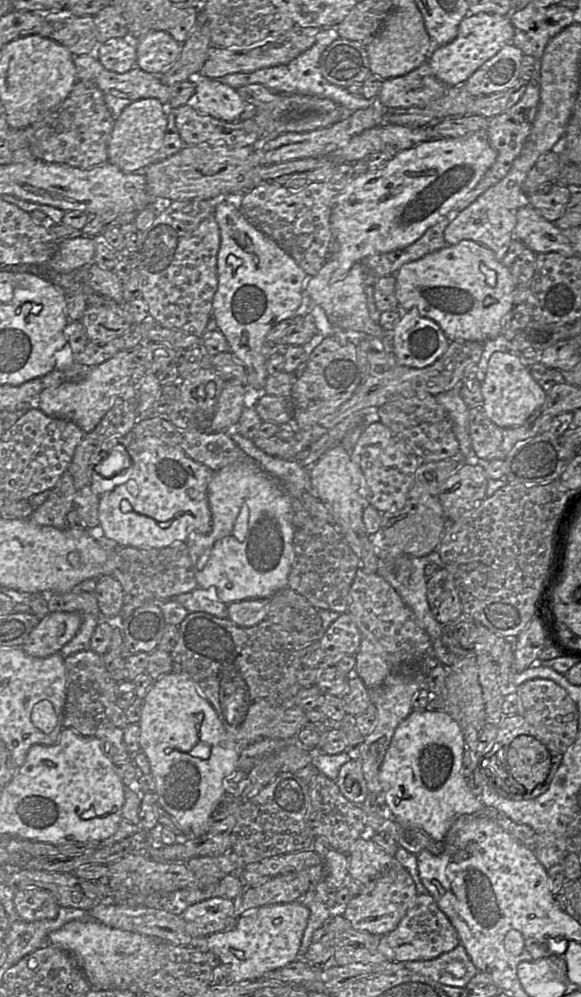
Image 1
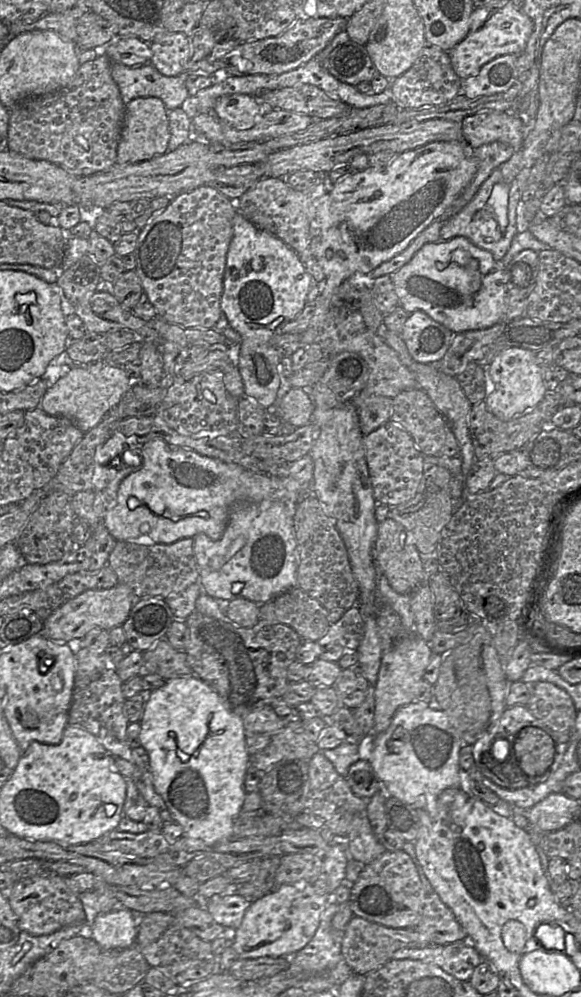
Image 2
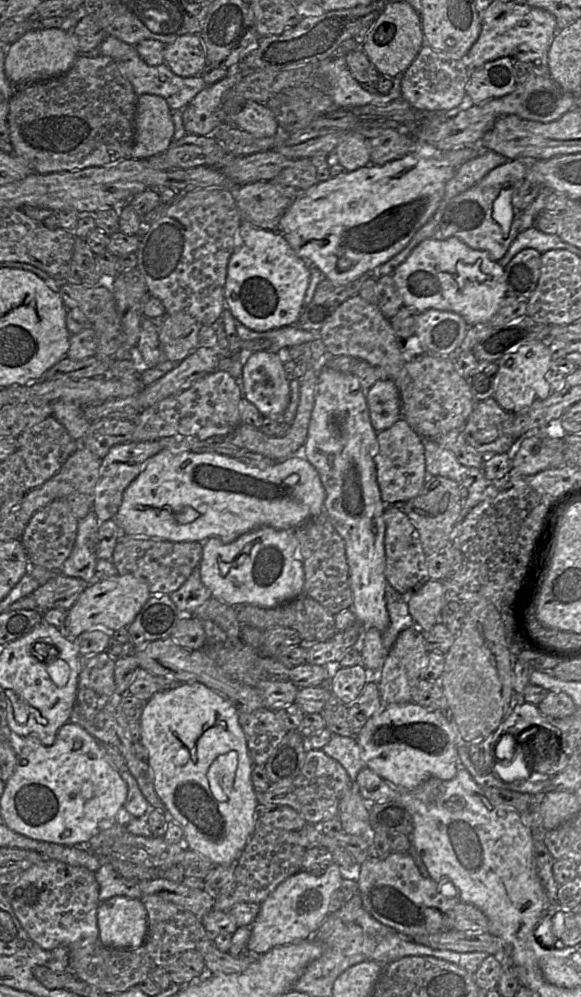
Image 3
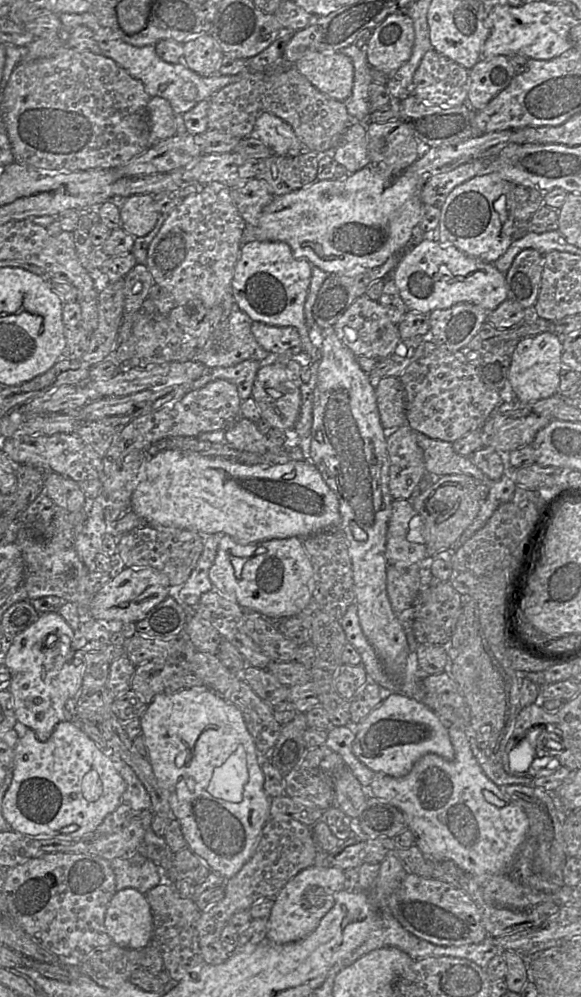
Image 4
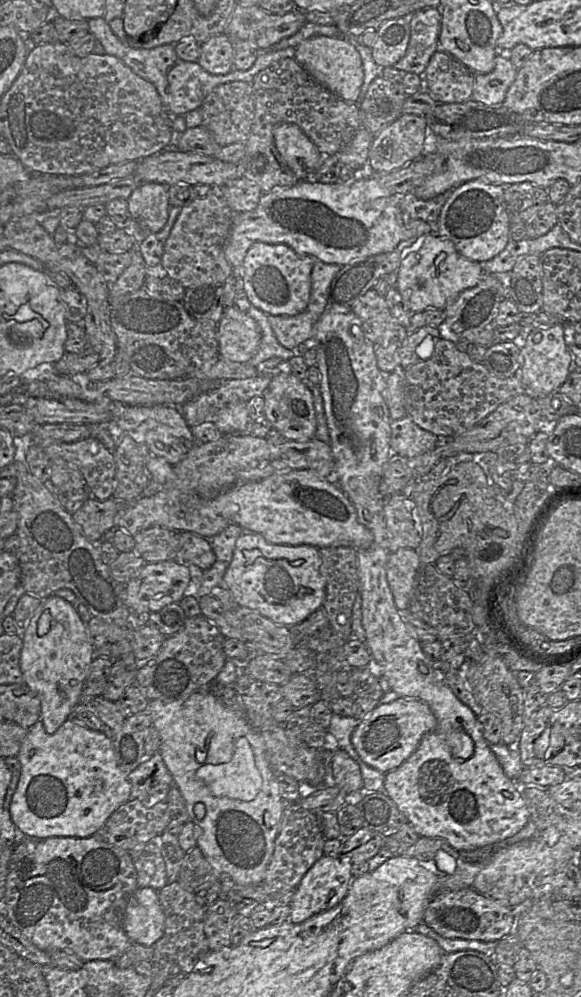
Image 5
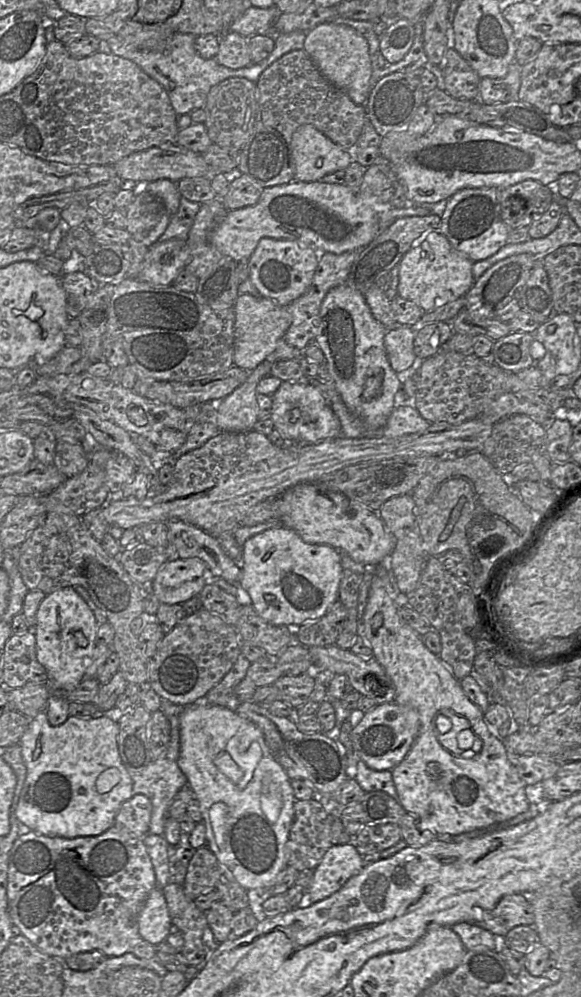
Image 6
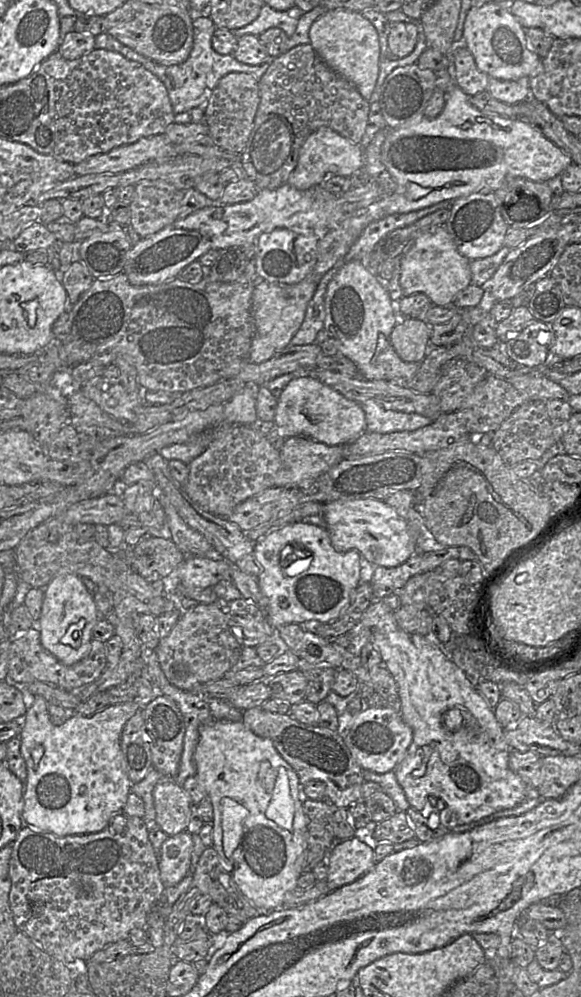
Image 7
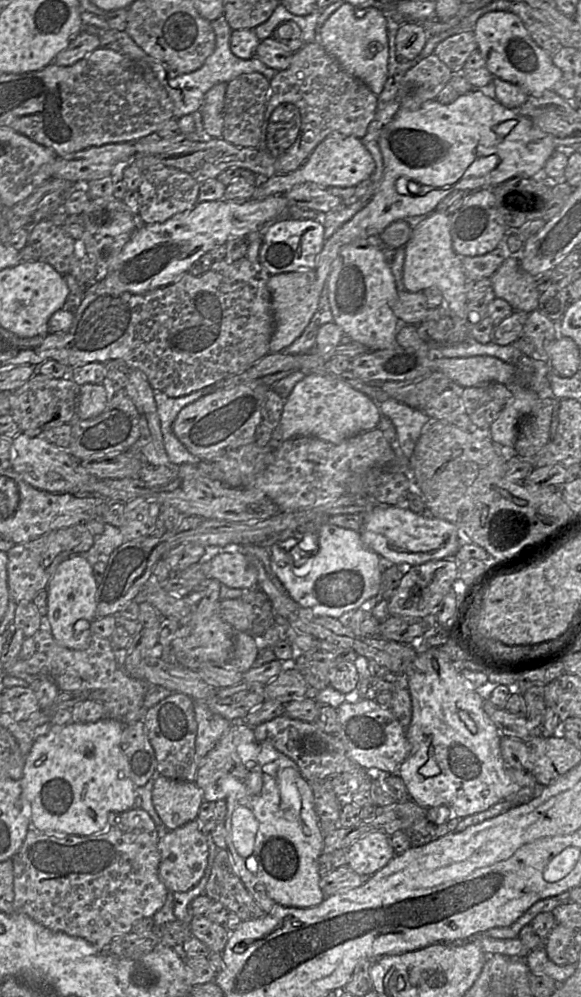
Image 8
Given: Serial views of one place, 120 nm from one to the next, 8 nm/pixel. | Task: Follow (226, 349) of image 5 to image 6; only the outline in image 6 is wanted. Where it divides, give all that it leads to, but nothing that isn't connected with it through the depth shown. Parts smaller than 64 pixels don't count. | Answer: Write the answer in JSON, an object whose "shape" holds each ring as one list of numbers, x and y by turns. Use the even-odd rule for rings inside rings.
{"shape":[[239,294,234,304,234,365,245,370,253,370,271,354,277,342,284,337,292,323,292,315,287,306,278,305,266,297]]}

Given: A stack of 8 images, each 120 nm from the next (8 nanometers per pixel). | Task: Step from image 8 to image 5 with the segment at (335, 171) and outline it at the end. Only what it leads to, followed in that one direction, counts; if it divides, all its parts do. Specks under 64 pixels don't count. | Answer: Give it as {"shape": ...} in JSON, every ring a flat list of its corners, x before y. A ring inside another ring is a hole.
{"shape":[[277,124,274,140,282,158,300,180,315,175,325,156,297,124]]}

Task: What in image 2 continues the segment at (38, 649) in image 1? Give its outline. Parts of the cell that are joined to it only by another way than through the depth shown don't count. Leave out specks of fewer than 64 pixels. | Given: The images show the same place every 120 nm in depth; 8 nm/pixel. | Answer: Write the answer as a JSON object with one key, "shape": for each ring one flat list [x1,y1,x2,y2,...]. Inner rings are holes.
{"shape":[[118,583,109,589,90,589,78,596,66,600,53,610,43,622,42,635,57,643,76,643,94,629,111,630,122,626,136,602,132,589]]}

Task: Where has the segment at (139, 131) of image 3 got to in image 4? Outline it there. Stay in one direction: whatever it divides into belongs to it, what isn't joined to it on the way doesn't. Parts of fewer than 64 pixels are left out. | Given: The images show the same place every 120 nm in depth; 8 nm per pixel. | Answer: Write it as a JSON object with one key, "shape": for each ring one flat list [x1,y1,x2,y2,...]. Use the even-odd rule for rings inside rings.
{"shape":[[151,97,148,103,148,120,152,143,176,135,175,113,167,99]]}

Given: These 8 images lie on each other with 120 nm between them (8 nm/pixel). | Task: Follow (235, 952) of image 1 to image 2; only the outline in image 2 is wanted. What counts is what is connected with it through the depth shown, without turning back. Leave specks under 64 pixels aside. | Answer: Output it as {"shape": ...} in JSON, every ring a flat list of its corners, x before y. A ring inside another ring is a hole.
{"shape":[[310,882,284,884,252,901,241,924,233,930,231,945,239,959,291,957,315,934,321,913,329,904,329,894,318,892]]}

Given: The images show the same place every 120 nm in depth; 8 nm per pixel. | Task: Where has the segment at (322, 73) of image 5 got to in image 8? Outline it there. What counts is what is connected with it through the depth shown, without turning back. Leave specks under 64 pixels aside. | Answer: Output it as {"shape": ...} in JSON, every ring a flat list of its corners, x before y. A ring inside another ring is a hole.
{"shape":[[342,4,319,28,317,41,351,75,364,82,377,96,387,78,387,18,375,7,357,8]]}

